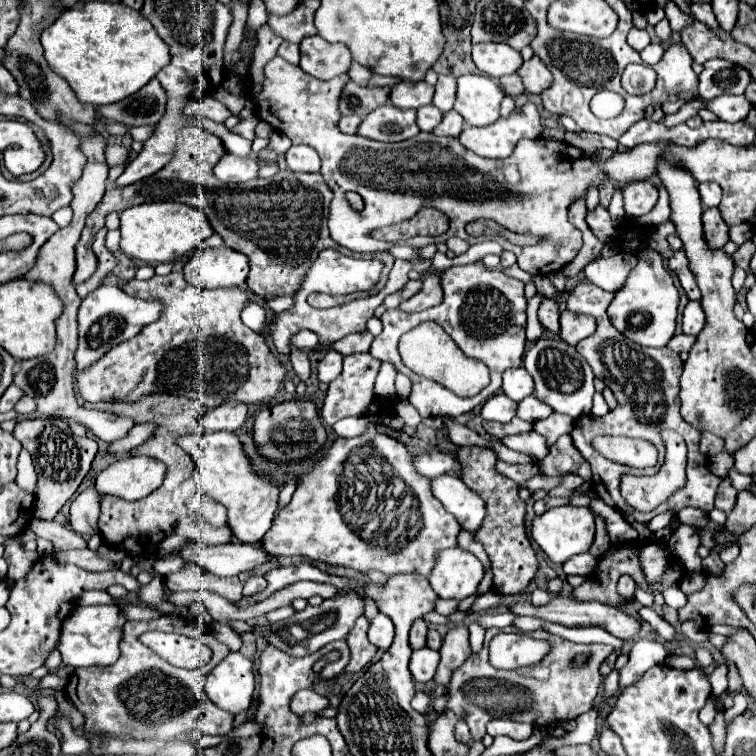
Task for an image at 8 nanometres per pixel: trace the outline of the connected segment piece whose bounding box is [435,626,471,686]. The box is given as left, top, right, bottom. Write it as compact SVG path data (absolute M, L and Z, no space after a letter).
M453 626L443 638L443 646L441 646L439 654L441 654L441 662L439 662L439 668L435 674L435 682L445 686L445 684L449 684L451 672L455 668L459 668L471 654L469 630L465 626Z

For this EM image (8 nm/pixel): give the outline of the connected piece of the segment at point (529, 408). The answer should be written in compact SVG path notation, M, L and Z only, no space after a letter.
M527 396L525 400L521 400L521 402L519 402L519 408L517 408L517 416L519 416L521 420L527 420L527 422L543 420L543 418L547 418L551 412L553 412L553 410L551 410L547 404L539 402L535 396Z

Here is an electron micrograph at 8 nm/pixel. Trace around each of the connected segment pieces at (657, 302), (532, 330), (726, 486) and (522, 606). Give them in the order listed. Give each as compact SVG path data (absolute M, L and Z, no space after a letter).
M645 248L643 258L639 258L639 264L631 270L625 284L615 292L607 314L611 324L615 324L615 328L619 328L619 332L629 340L641 346L665 346L677 326L677 306L679 292L673 284L671 274L663 266L661 254Z
M537 294L535 298L529 300L529 308L527 308L527 342L535 342L545 334L545 328L541 326L541 322L537 318L539 302L541 302L541 294Z
M723 480L719 484L719 490L717 490L717 498L715 498L715 508L723 510L723 512L729 512L735 504L735 498L737 498L737 490L731 486L731 480Z
M555 596L551 598L551 602L547 606L541 608L533 608L531 602L519 602L517 606L513 606L513 614L517 616L535 616L541 620L549 620L549 622L559 622L565 626L599 626L605 628L609 634L613 634L615 638L627 640L633 638L639 632L639 620L635 616L629 616L625 612L621 612L615 606L607 606L601 602L579 602L573 598L565 598L565 596Z

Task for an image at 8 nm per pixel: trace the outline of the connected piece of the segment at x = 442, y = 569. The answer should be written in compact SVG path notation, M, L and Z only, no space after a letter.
M447 548L431 570L429 584L439 598L465 600L477 592L483 578L483 564L461 548Z

